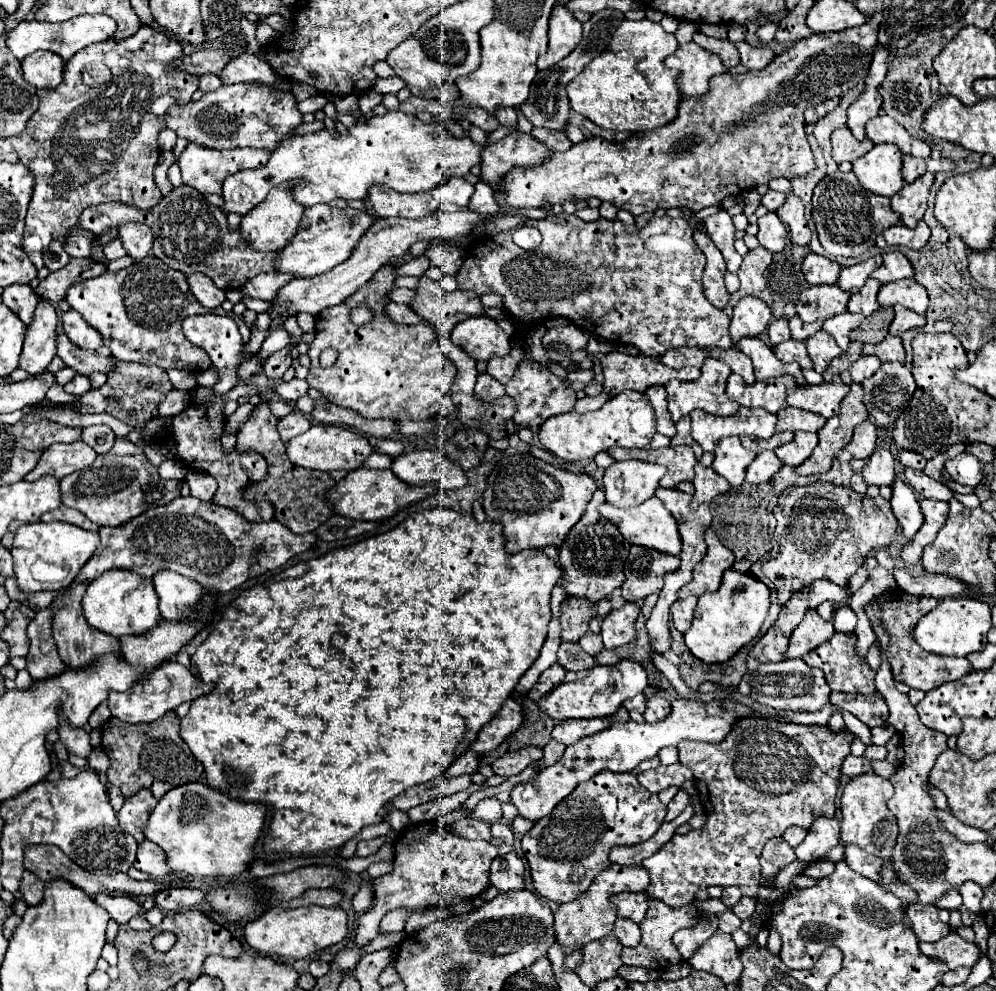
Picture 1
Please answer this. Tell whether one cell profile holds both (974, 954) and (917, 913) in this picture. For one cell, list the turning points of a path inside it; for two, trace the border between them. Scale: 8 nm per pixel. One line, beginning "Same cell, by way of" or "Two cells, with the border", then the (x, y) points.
Two cells, with the border (919, 941), (937, 942), (938, 940), (944, 938), (944, 936), (950, 934), (951, 931)

